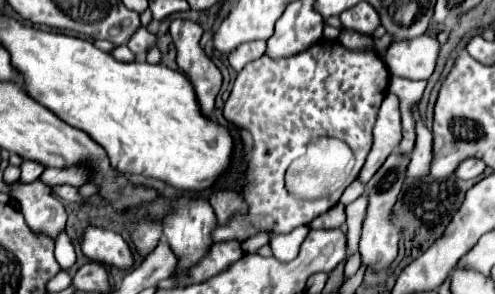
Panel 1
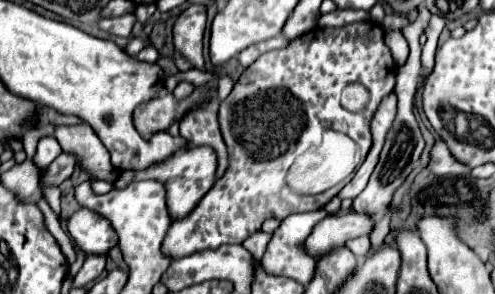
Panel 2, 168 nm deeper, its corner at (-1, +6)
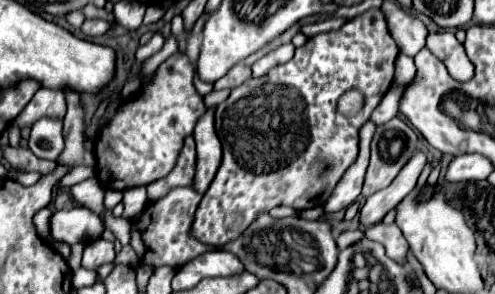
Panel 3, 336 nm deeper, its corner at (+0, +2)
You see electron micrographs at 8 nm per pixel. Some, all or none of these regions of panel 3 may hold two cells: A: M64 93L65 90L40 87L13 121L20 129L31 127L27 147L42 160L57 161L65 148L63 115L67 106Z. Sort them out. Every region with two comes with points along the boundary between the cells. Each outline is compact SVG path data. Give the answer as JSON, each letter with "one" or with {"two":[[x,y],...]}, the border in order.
{"A":{"two":[[62,119],[51,115],[41,116],[30,126]]}}

